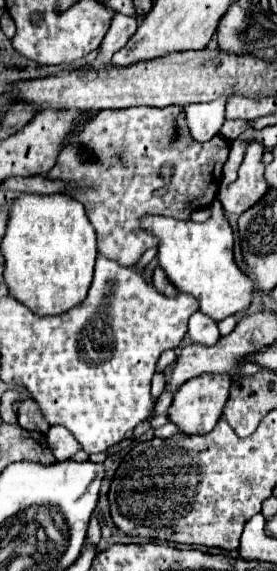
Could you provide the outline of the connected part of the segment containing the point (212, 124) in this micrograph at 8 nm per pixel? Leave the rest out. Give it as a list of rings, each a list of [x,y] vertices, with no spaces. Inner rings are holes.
[[[221,96],[213,102],[189,104],[185,108],[189,130],[195,140],[207,142],[221,130],[225,122],[225,104],[227,104],[227,96]]]

